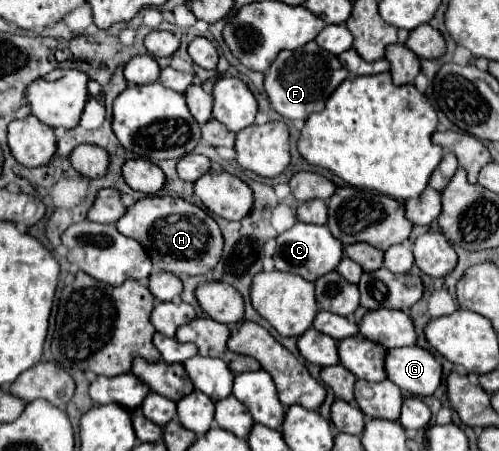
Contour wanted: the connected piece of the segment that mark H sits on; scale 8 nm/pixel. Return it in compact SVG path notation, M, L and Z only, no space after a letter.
M149 195L139 199L135 205L131 205L125 213L125 217L121 217L119 223L115 223L121 235L133 237L135 241L139 241L145 251L149 253L149 257L153 259L153 263L159 263L161 271L171 269L169 273L175 275L203 275L209 273L221 259L223 253L223 235L219 225L215 223L215 219L201 207L197 207L191 201L185 201L183 197L171 197L171 195Z

